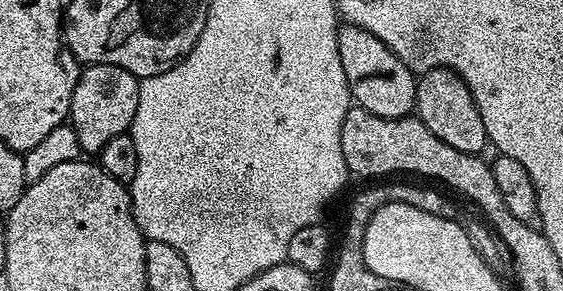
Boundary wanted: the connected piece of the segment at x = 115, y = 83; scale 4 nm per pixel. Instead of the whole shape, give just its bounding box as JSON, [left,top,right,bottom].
[69,65,140,154]

